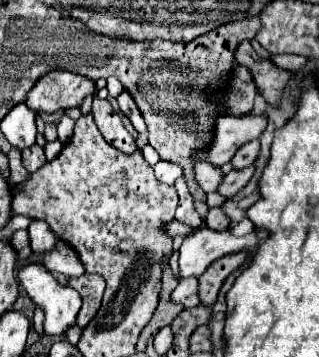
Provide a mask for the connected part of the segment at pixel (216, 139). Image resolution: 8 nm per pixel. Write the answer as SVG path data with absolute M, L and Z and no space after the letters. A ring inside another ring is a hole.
M254 112L246 116L216 118L212 142L204 150L192 152L192 160L196 164L210 162L212 166L222 166L230 162L230 158L242 144L256 140L264 128L266 128L266 116Z

